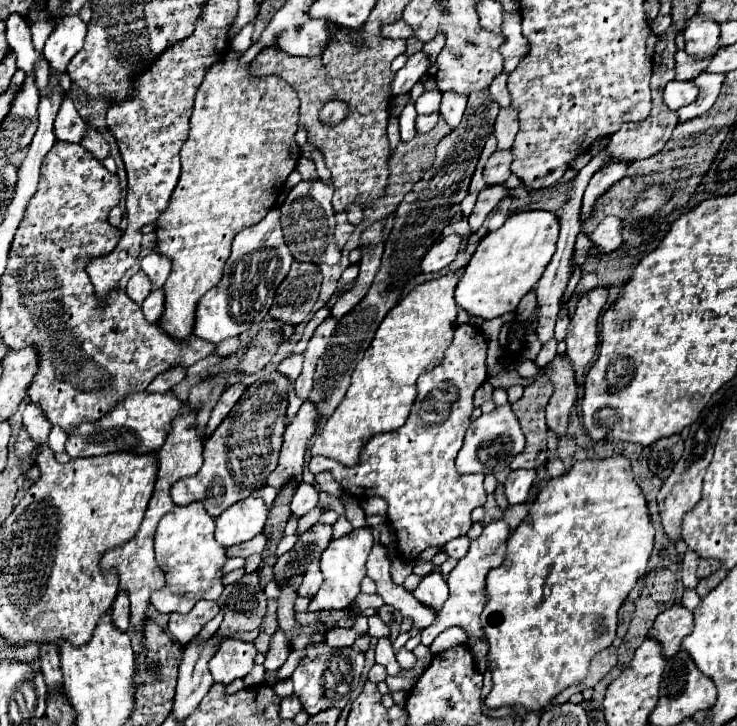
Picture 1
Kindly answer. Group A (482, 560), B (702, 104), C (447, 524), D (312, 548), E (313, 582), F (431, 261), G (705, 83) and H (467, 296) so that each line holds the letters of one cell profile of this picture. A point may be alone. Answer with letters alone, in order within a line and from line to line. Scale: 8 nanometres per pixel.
A
B G
C
D
E
F
H

